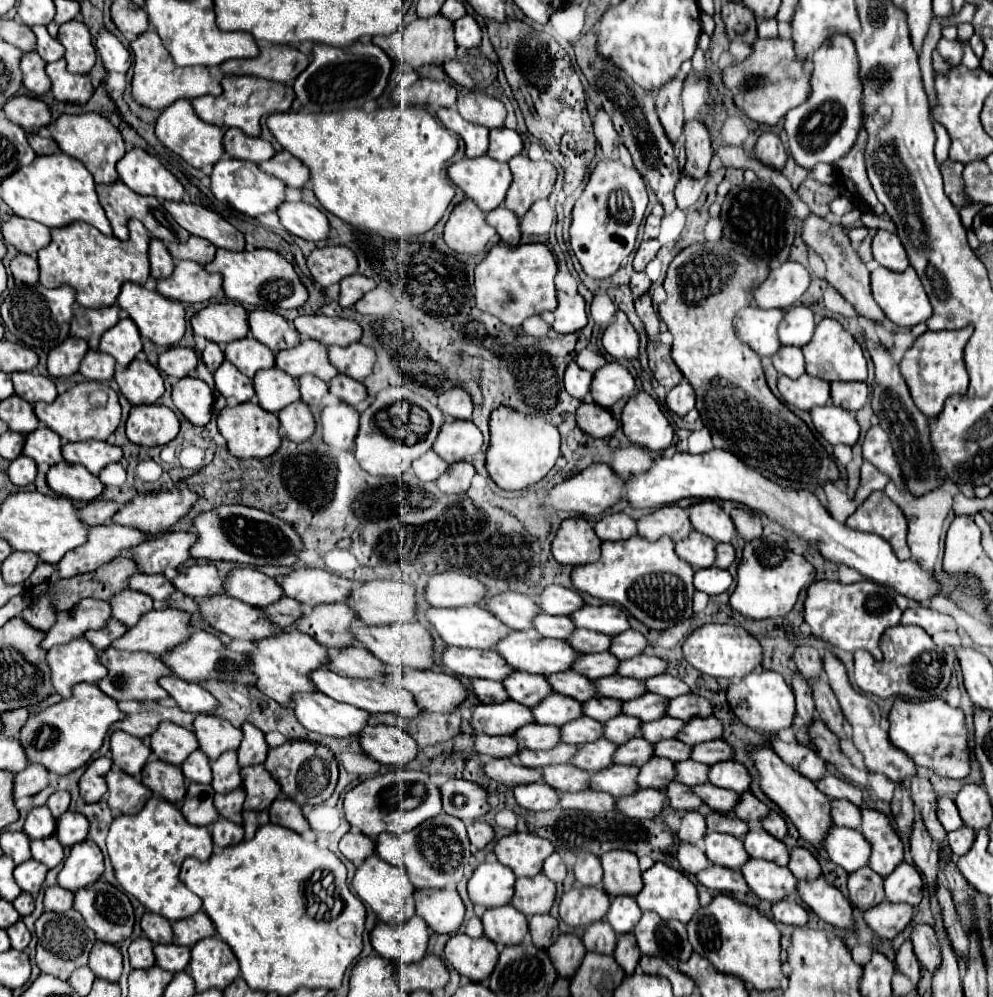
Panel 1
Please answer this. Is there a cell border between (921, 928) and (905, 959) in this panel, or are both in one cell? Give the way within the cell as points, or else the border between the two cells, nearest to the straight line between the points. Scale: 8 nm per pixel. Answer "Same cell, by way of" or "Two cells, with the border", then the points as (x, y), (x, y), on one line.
Two cells, with the border (910, 940), (913, 945), (914, 953), (916, 954), (918, 961), (921, 963), (922, 969)

